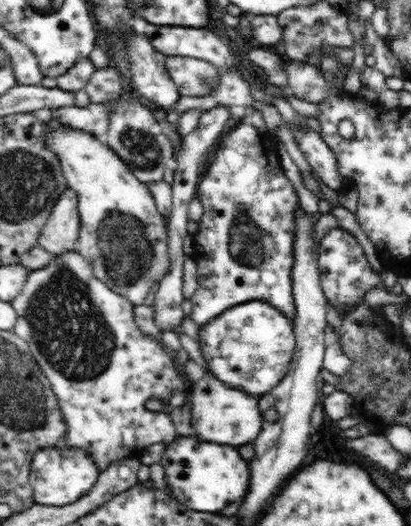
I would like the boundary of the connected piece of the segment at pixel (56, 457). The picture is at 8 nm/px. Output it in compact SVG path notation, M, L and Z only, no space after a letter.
M62 441L56 446L39 448L30 462L29 484L34 492L34 504L52 507L77 503L86 496L97 482L100 467L88 454L88 450L79 446L66 446Z

